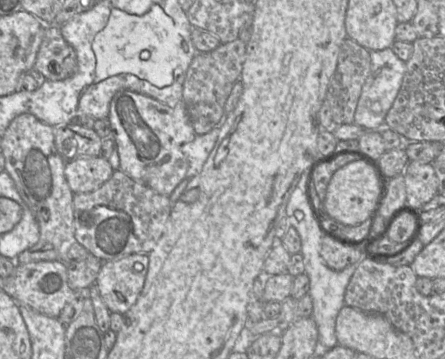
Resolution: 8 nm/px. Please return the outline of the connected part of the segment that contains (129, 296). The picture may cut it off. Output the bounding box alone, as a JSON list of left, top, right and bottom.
[94,253,149,315]

